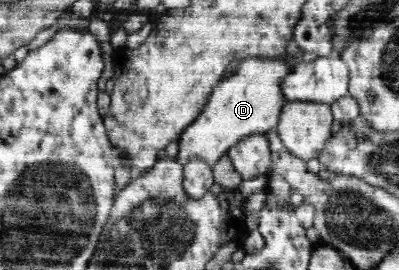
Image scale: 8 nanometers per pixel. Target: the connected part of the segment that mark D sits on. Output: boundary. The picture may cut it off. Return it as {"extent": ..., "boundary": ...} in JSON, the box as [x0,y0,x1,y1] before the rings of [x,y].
{"extent":[174,56,293,167],"boundary":[[[253,56],[235,64],[234,73],[214,85],[199,118],[184,131],[174,161],[184,167],[193,158],[202,158],[206,164],[214,166],[244,138],[276,129],[280,112],[288,102],[283,95],[282,81],[293,71],[280,58]]]}

